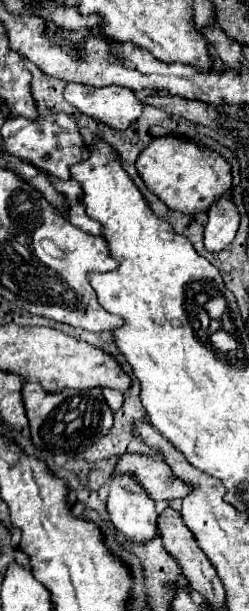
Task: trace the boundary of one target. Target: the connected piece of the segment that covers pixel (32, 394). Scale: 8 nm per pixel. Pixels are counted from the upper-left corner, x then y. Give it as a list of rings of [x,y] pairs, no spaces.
[[[26,382],[22,388],[22,402],[30,422],[32,444],[40,450],[52,454],[76,454],[100,440],[114,422],[112,410],[106,404],[100,388],[90,390],[62,390],[62,392],[44,392],[40,384]]]

